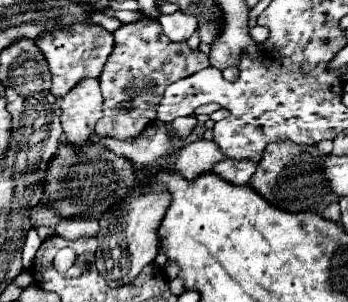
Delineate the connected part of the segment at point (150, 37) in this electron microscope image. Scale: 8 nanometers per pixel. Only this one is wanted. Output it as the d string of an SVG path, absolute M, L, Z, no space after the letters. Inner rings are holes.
M150 18L124 24L114 32L114 42L114 50L98 78L104 94L104 116L96 122L96 134L112 136L116 140L132 140L156 120L156 108L166 86L210 66L210 60L200 50L192 52L186 42L170 42L162 32L160 22ZM124 102L128 102L130 108L122 108Z

